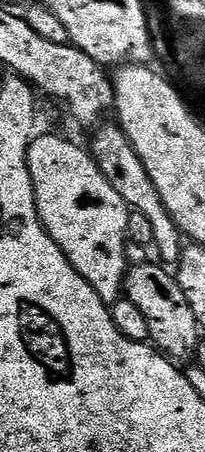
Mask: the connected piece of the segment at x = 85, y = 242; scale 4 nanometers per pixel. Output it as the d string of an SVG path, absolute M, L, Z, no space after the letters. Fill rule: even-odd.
M48 133L45 137L40 135L33 136L28 144L28 170L30 171L30 183L34 187L34 199L36 200L36 210L40 216L40 222L44 225L45 231L62 247L66 259L98 291L98 299L102 299L111 307L116 301L120 300L124 292L124 275L130 268L130 262L124 255L124 246L128 244L127 221L129 208L110 187L106 175L97 167L96 161L87 148L75 145L72 141L67 141L64 137L55 137Z

